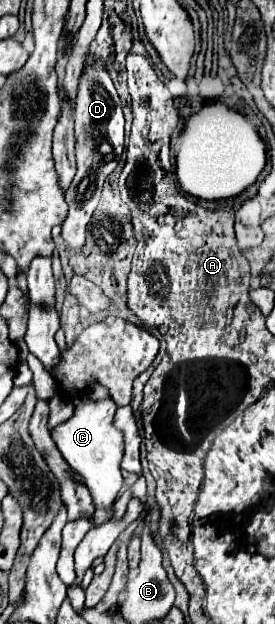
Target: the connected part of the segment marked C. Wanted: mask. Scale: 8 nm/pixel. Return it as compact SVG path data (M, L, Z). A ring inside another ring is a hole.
M87 401L75 409L75 415L59 425L51 437L55 439L59 451L63 453L65 461L83 477L93 503L95 503L95 523L101 525L109 521L113 501L121 489L123 477L121 477L121 457L123 457L123 435L113 427L113 415L115 415L115 401Z

